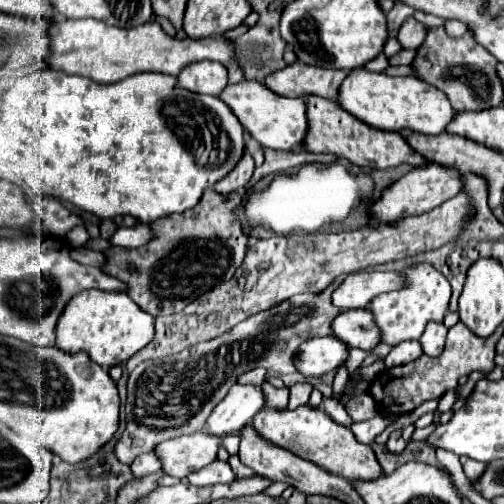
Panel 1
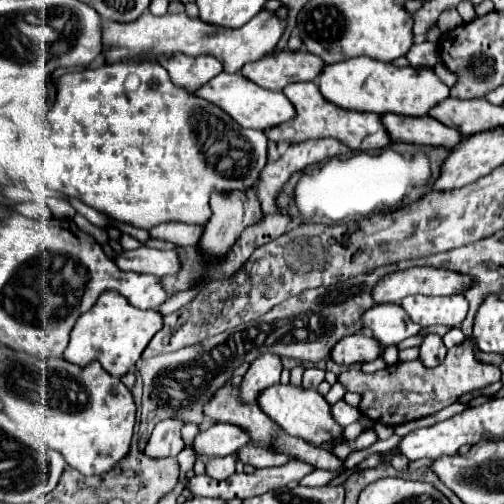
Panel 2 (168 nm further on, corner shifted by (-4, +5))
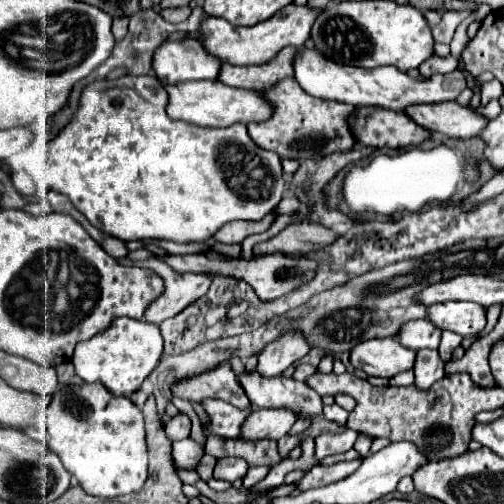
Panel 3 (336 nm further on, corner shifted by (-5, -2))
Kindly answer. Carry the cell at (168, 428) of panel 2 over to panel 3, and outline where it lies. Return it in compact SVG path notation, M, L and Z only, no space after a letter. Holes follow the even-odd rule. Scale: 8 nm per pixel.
M179 414L175 418L171 418L169 422L165 422L165 434L171 442L177 440L185 440L191 434L191 420L187 414Z

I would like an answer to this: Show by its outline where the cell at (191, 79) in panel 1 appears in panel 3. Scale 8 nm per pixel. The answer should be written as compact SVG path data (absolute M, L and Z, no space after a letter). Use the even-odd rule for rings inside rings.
M199 40L165 42L155 50L153 72L165 84L187 80L217 80L221 62L201 48Z

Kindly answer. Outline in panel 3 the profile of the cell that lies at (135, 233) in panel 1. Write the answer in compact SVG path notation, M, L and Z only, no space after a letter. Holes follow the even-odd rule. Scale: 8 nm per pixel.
M273 214L265 216L263 220L257 220L257 222L249 222L249 220L239 220L239 222L229 222L225 224L219 232L213 234L213 240L215 242L225 242L225 244L241 244L243 238L247 238L249 234L257 234L257 232L265 232L271 222L273 222Z

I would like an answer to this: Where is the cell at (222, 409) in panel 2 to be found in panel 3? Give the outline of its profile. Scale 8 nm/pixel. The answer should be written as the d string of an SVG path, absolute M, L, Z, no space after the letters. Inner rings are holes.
M221 364L213 372L195 376L193 380L183 380L173 386L173 396L183 398L191 404L201 404L207 398L219 398L223 402L233 404L239 410L247 410L251 406L247 394L243 392L237 376L233 374L229 364Z

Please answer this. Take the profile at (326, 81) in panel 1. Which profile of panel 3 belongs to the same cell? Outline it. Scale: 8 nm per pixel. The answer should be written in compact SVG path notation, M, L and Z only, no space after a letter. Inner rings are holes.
M283 48L271 62L261 66L221 66L219 80L227 86L267 92L277 82L293 76L293 62L299 54L299 48Z

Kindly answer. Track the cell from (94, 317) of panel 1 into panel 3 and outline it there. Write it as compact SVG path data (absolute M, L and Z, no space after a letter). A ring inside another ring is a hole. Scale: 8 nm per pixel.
M117 318L103 332L95 334L91 340L83 340L75 346L73 366L75 374L83 382L101 382L109 392L117 396L129 396L141 388L143 380L153 372L161 358L163 338L159 326L145 320Z

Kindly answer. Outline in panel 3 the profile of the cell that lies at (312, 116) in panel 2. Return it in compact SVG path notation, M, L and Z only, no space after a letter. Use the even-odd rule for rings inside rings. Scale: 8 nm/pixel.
M287 78L281 84L275 84L269 92L263 92L265 98L273 100L275 112L273 120L265 124L249 124L249 136L255 144L265 150L275 152L279 158L307 160L307 158L323 158L333 152L349 152L355 148L357 138L349 126L349 118L355 114L355 108L349 104L329 104L323 100L313 100L305 90L299 88L295 78Z

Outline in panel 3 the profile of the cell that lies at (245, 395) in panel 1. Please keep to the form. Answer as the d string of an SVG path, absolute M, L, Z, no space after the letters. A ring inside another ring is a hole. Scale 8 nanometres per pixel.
M297 334L281 336L281 340L275 340L265 348L265 352L259 354L257 372L261 376L281 376L283 370L287 370L291 364L301 360L309 352L309 344L301 340Z

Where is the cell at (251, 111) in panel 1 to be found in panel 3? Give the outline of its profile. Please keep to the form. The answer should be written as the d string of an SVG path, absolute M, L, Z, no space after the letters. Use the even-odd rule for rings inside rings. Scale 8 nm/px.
M201 80L201 82L185 82L167 86L169 92L169 106L167 112L175 120L201 124L201 126L231 126L235 122L251 124L251 122L267 122L273 116L273 102L253 90L237 90L225 86L221 80Z

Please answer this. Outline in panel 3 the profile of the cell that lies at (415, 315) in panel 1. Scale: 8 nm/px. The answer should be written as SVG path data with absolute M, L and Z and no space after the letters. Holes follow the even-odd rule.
M443 302L427 306L427 320L441 328L451 330L459 336L479 334L485 328L485 308L469 302Z

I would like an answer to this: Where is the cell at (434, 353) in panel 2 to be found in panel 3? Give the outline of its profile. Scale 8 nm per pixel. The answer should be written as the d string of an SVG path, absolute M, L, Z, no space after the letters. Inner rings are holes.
M417 350L413 370L415 370L417 388L429 390L433 382L445 376L445 360L439 356L437 350Z

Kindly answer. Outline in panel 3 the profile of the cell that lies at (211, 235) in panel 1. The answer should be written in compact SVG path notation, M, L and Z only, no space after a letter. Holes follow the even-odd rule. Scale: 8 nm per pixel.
M291 222L287 224L277 236L269 238L267 242L255 244L253 254L255 256L265 256L273 252L283 252L283 254L301 254L309 250L323 248L325 244L331 244L337 238L337 234L321 224L315 222Z

